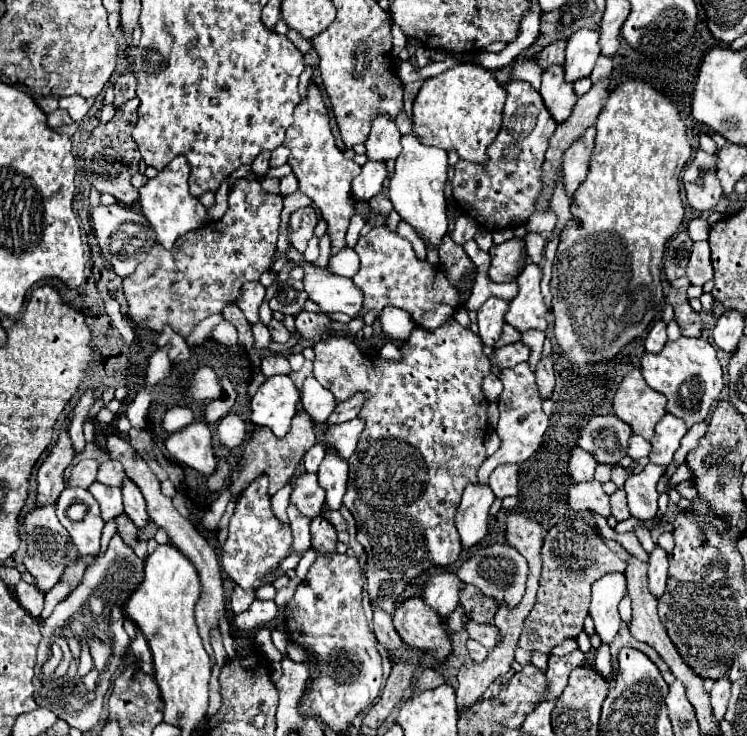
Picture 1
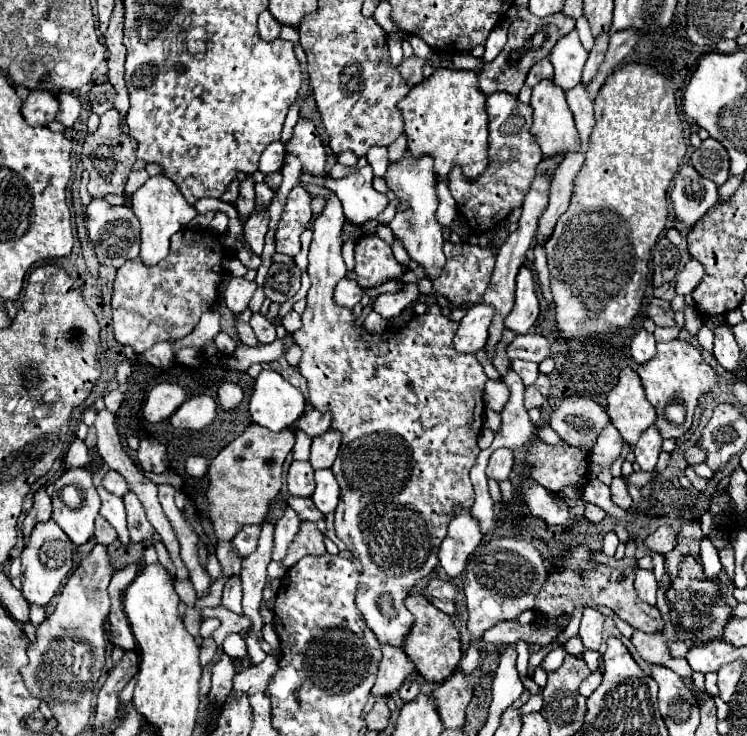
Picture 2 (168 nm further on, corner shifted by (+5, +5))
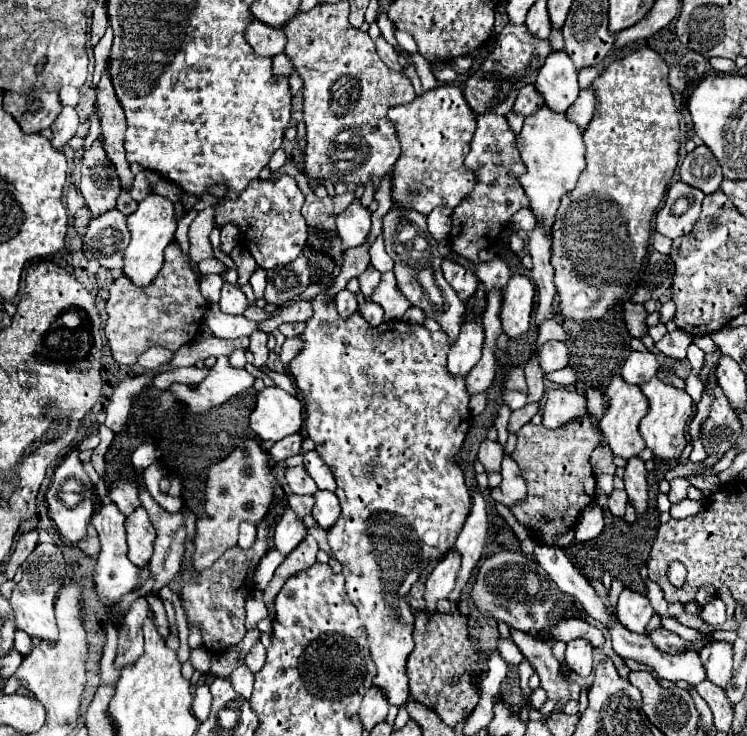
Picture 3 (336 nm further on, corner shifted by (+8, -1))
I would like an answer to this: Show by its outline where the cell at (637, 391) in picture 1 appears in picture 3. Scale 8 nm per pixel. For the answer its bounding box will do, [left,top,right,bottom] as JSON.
[601,375,647,459]

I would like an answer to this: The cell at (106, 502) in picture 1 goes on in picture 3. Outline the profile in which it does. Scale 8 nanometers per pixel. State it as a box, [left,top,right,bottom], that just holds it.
[91,503,137,607]

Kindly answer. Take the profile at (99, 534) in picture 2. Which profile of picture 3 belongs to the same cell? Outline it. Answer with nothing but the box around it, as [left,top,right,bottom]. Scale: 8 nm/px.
[77,525,101,557]

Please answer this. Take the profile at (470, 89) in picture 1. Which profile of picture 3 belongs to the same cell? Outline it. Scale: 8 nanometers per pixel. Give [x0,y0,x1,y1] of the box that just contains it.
[387,85,477,215]

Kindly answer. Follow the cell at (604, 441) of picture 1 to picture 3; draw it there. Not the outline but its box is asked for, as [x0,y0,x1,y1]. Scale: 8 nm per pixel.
[543,389,587,429]

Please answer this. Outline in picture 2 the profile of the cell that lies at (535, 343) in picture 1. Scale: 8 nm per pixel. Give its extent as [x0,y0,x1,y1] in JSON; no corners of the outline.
[512,361,538,385]

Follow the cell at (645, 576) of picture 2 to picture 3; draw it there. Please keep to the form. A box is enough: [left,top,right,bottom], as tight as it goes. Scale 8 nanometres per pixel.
[617,587,653,633]

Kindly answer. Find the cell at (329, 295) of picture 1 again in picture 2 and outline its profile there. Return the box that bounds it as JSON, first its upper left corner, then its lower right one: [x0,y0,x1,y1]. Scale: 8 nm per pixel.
[334,279,362,307]

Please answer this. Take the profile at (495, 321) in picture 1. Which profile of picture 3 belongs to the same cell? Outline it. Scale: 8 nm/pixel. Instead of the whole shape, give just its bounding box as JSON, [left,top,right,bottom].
[447,321,483,375]

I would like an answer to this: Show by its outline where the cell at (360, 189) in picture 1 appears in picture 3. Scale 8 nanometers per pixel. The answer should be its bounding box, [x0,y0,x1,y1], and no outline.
[337,199,371,249]

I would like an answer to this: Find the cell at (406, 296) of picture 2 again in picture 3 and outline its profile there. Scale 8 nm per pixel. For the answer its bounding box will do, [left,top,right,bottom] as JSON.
[356,292,383,327]

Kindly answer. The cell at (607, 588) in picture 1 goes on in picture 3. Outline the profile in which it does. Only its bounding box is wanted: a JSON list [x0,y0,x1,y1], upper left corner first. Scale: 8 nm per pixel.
[565,639,593,677]

